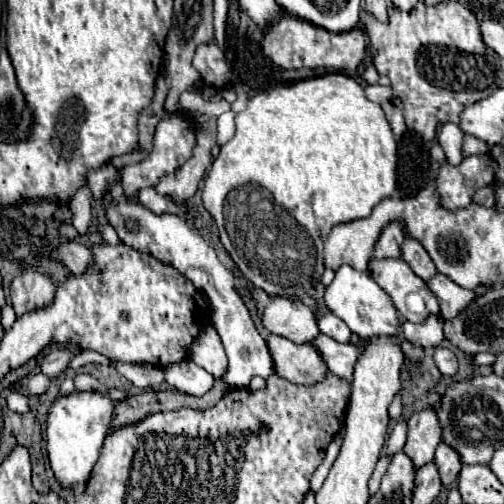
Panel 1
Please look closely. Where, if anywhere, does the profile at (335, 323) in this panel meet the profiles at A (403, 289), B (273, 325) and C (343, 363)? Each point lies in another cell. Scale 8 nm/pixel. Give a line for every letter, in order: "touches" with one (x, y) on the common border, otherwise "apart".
A: apart
B: touches (317, 325)
C: touches (334, 339)

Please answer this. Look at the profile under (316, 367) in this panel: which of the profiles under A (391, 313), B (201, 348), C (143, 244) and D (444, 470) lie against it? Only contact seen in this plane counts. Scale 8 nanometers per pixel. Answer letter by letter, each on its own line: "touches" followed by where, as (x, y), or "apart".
A: apart
B: apart
C: touches (270, 354)
D: apart

